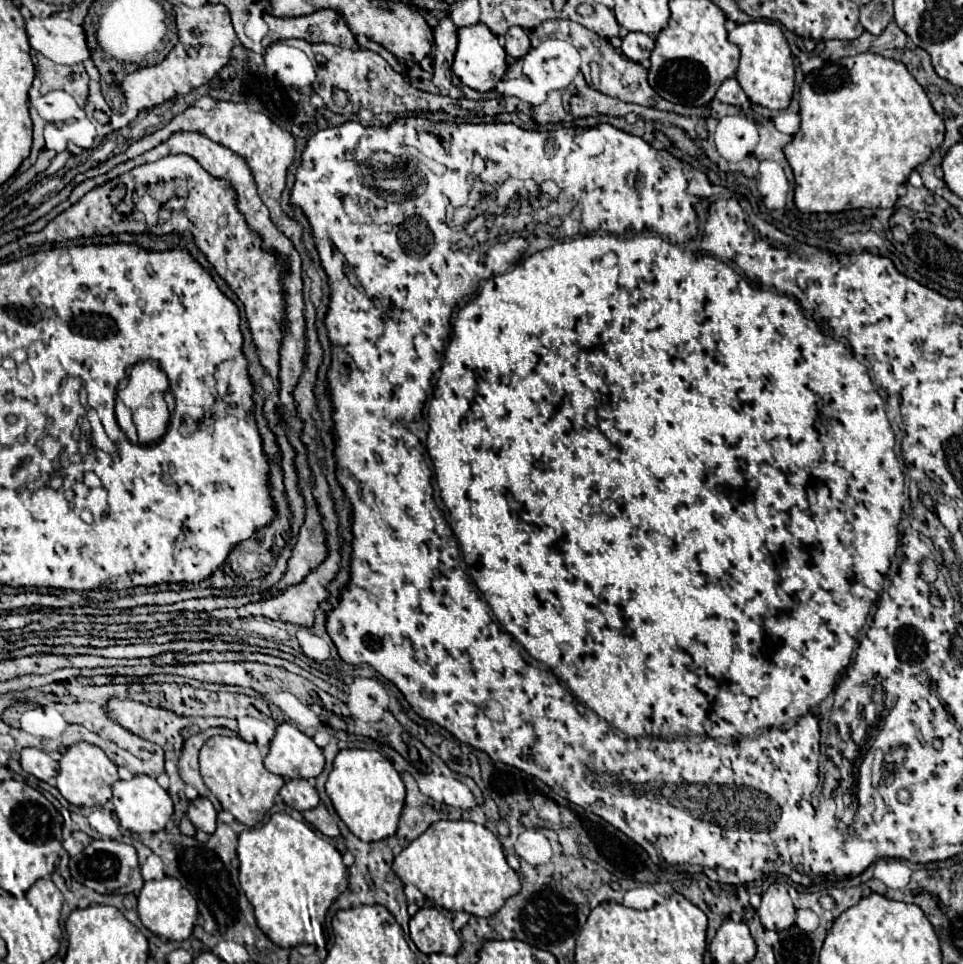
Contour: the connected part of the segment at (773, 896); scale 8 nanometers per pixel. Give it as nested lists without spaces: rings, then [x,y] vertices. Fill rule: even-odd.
[[[770,884],[770,888],[762,894],[758,916],[762,926],[768,930],[790,928],[796,918],[796,908],[788,896],[788,890],[780,884]]]

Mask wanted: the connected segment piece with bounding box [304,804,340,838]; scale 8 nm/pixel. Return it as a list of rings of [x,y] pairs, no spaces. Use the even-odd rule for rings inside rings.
[[[318,804],[318,806],[312,808],[312,810],[306,810],[306,812],[304,812],[304,818],[306,818],[318,832],[322,832],[324,836],[330,836],[330,838],[340,836],[340,830],[338,830],[336,822],[332,820],[332,816],[328,814],[328,810],[326,810],[324,804]]]

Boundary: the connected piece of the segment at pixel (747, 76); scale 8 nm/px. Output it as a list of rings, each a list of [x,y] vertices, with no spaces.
[[[766,20],[738,24],[728,34],[728,40],[740,48],[740,64],[736,70],[736,80],[750,98],[750,102],[770,110],[788,108],[794,90],[794,58],[790,54],[788,42],[780,26]]]

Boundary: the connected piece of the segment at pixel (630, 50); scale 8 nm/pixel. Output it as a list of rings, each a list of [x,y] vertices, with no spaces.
[[[630,32],[622,38],[622,52],[626,58],[630,58],[632,62],[640,62],[646,64],[648,56],[654,48],[654,40],[648,34],[640,34],[640,32]]]

